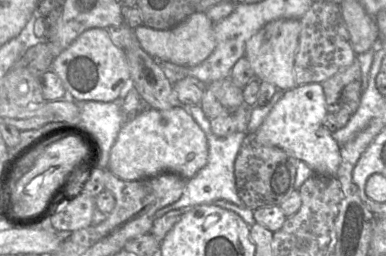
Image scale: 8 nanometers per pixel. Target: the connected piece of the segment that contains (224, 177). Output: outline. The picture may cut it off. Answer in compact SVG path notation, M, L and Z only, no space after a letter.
M199 105L183 106L185 111L191 115L205 134L208 143L208 161L202 169L200 169L192 178L187 180L181 197L176 202L167 205L160 210L167 209L167 212L169 212L176 209L187 209L195 205L208 204L213 200L226 200L236 205L236 210L230 209L229 211L232 211L241 217L248 226L255 224L253 218L254 210L251 210L242 204L236 191L234 178L234 161L246 132L234 132L224 138L216 137L210 130L210 120L205 117Z

